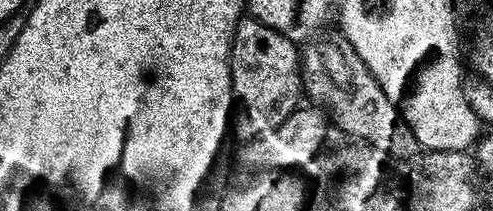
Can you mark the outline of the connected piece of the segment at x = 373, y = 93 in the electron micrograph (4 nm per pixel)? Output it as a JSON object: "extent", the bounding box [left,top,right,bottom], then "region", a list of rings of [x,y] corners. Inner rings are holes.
{"extent":[300,40,420,159],"region":[[[318,40],[307,41],[300,50],[302,88],[305,97],[307,99],[310,97],[314,101],[311,103],[321,107],[333,125],[335,122],[344,133],[351,134],[351,139],[361,140],[363,143],[383,149],[396,159],[409,159],[417,155],[420,148],[418,148],[417,140],[414,139],[413,132],[406,127],[406,122],[402,119],[405,118],[403,111],[399,110],[396,104],[392,104],[388,96],[384,96],[384,88],[380,88],[372,72],[368,72],[364,60],[360,60],[360,56],[356,56],[354,50],[348,49],[345,41],[338,40],[335,46],[330,42],[314,41]]]}

